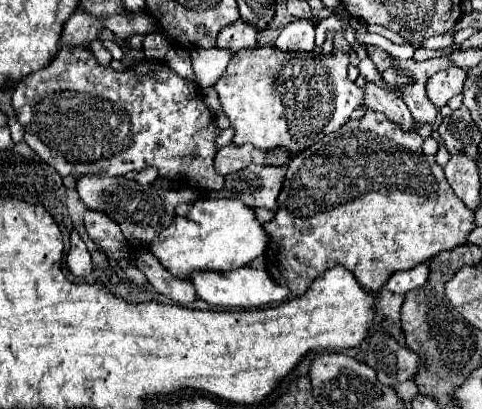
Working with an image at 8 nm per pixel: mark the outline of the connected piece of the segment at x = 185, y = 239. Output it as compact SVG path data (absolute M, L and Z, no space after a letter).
M211 198L195 200L187 216L175 216L169 228L159 230L147 250L175 278L187 280L193 272L227 272L241 268L257 256L263 256L267 244L269 238L249 206L243 206L235 198Z

